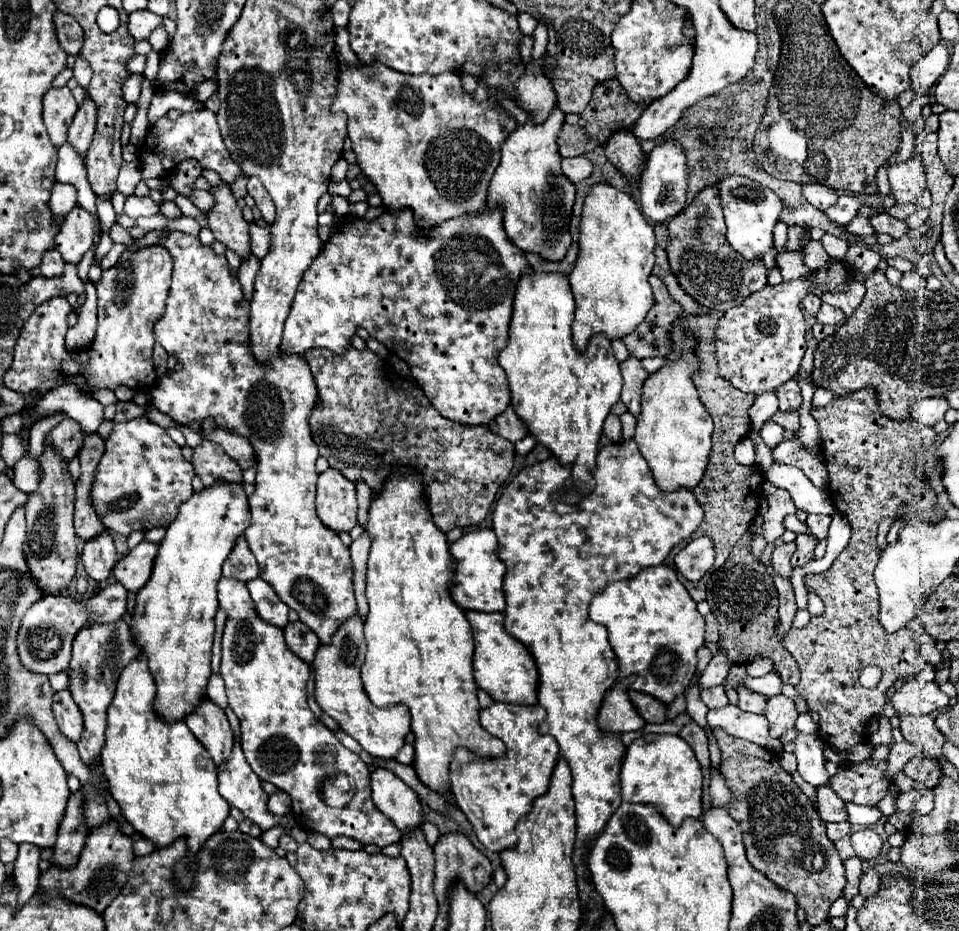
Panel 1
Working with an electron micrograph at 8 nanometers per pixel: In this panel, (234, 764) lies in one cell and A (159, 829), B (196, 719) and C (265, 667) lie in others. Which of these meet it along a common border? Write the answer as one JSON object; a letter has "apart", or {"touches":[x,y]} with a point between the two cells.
{"A":{"touches":[219,790]},"B":{"touches":[229,754]},"C":{"touches":[248,763]}}

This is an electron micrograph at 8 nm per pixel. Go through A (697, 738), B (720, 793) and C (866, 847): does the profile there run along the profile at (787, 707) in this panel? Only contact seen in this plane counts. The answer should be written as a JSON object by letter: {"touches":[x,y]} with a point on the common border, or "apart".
{"A":"apart","B":"apart","C":"apart"}

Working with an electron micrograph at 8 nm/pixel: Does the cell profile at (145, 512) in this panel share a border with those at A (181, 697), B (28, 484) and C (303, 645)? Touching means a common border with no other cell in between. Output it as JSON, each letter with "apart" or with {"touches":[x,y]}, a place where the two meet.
{"A":{"touches":[178,507]},"B":"apart","C":"apart"}

